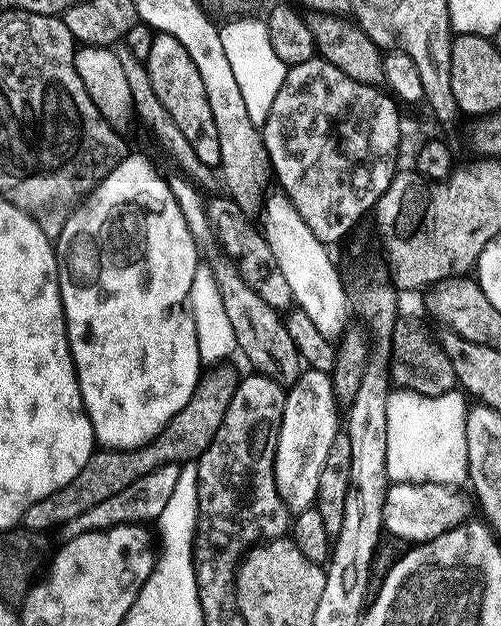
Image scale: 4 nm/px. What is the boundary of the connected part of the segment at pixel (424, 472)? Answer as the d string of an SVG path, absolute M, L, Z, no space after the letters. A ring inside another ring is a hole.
M458 389L442 396L422 396L410 390L393 390L386 401L386 474L410 471L410 475L414 475L414 483L465 484L470 473L466 440L467 410L467 396Z

